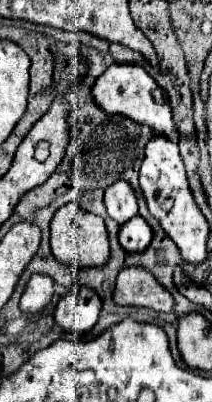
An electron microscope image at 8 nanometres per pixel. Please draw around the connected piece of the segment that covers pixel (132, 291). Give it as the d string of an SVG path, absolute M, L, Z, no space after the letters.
M124 267L120 271L116 289L114 289L114 303L118 305L134 305L134 307L150 307L154 311L172 311L174 299L160 283L156 283L150 271L140 267Z

